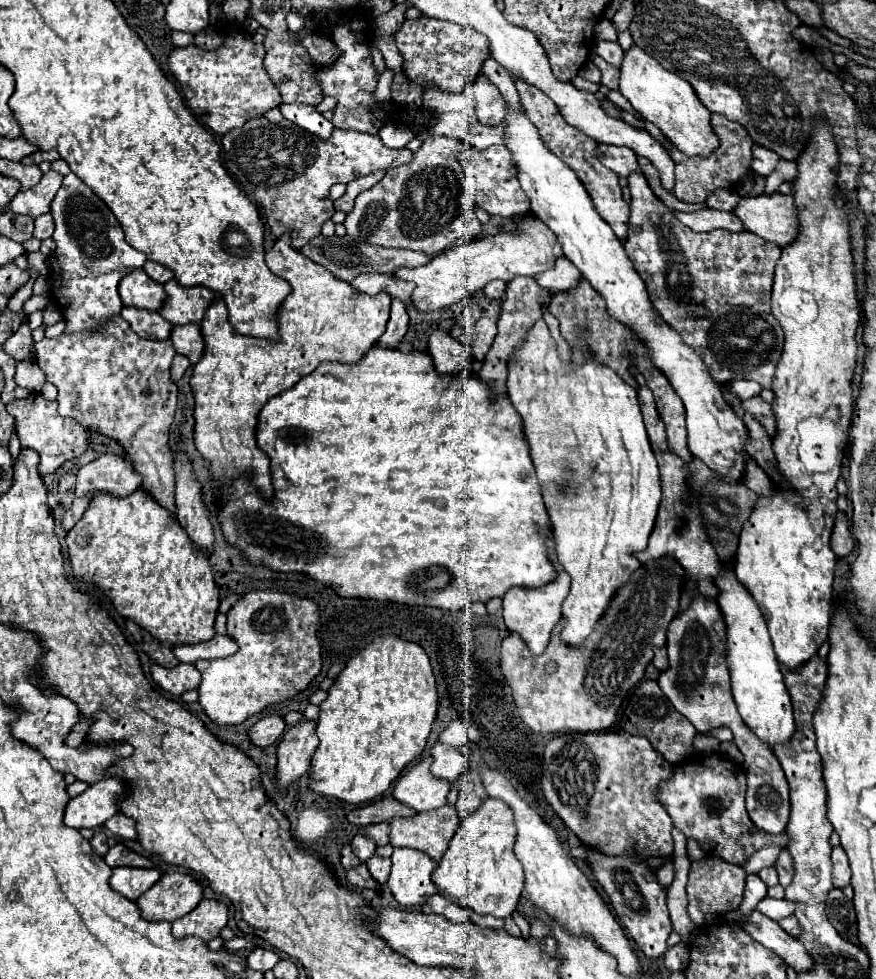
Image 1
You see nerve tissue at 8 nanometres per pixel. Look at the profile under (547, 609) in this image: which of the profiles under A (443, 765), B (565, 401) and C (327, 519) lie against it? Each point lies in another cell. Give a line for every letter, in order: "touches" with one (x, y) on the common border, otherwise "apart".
A: apart
B: touches (569, 588)
C: touches (531, 587)

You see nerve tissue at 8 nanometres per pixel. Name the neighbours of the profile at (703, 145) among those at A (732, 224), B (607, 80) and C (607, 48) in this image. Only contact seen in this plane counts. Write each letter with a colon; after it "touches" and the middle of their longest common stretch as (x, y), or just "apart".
A: apart
B: touches (618, 79)
C: touches (622, 60)

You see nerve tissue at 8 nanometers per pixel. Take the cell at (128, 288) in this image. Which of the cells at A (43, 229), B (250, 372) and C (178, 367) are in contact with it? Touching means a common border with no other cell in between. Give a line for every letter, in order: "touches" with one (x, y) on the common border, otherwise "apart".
A: apart
B: apart
C: apart

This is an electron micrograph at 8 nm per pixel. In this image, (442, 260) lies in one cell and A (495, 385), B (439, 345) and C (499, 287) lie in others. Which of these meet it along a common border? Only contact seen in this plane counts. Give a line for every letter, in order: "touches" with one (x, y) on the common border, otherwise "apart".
A: touches (520, 275)
B: apart
C: touches (491, 280)

